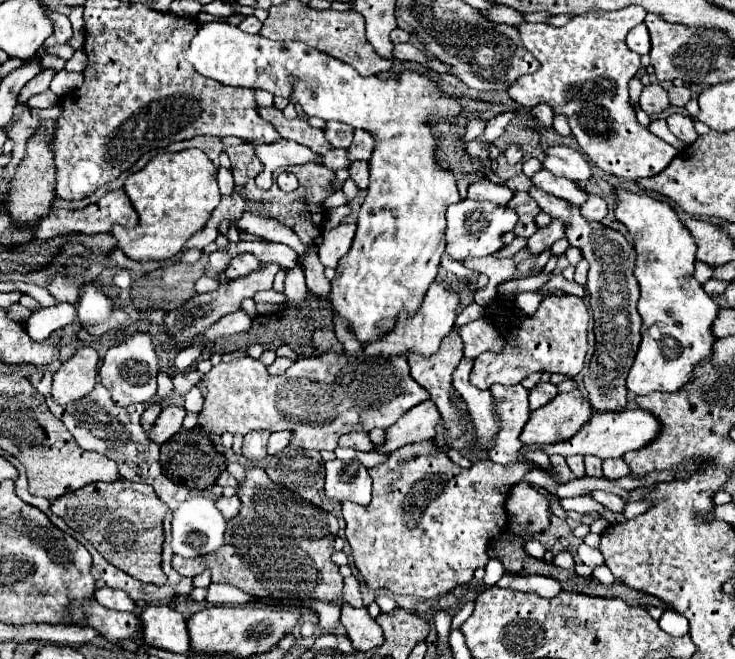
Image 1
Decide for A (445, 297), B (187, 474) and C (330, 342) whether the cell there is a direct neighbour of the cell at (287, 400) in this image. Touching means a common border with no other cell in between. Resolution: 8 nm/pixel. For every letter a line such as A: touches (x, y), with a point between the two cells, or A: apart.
A: touches (383, 354)
B: touches (202, 431)
C: touches (331, 351)

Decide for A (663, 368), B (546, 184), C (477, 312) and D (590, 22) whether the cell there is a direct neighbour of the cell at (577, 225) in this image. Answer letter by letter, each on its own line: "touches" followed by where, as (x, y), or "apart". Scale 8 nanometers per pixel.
A: touches (638, 314)
B: touches (555, 196)
C: apart
D: apart

